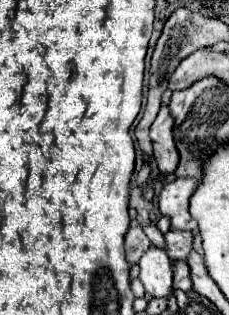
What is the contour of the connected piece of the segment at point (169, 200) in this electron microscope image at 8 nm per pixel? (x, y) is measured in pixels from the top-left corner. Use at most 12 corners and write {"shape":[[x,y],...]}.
{"shape":[[177,178],[163,186],[159,212],[171,230],[191,230],[189,198],[197,178]]}

